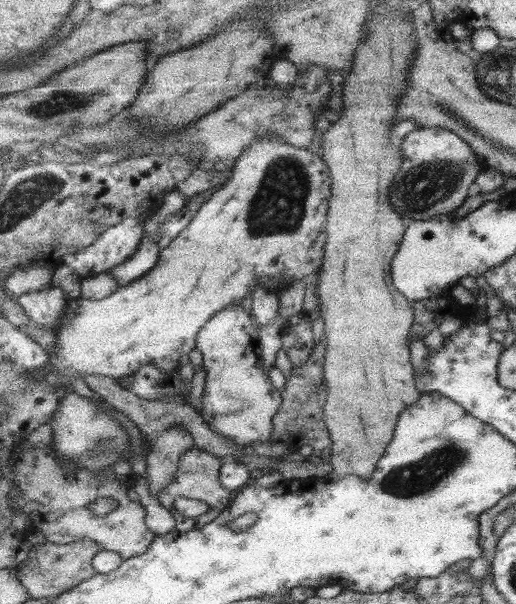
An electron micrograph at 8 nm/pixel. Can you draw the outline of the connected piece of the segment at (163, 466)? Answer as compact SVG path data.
M173 426L154 437L153 447L146 455L145 473L153 496L158 497L175 480L183 454L194 447L195 438L181 426Z

